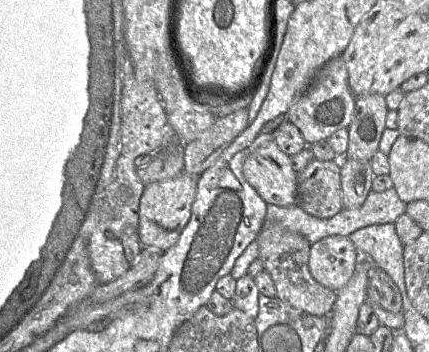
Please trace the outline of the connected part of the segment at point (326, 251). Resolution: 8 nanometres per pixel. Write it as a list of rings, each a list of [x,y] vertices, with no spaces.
[[[328,236],[310,247],[311,276],[320,285],[335,292],[349,281],[356,262],[357,250],[345,236]]]

